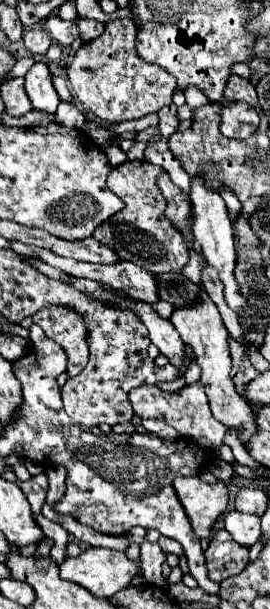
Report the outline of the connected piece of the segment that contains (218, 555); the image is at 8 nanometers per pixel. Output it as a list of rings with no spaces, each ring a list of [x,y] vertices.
[[[223,528],[211,536],[211,542],[205,550],[209,578],[215,582],[223,582],[225,578],[243,572],[249,564],[249,548],[241,546],[231,538],[231,534]]]

